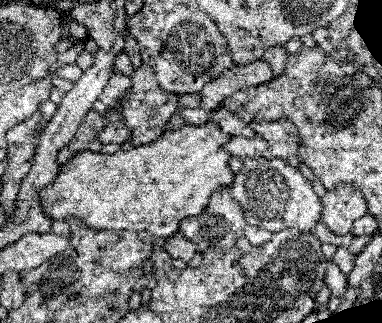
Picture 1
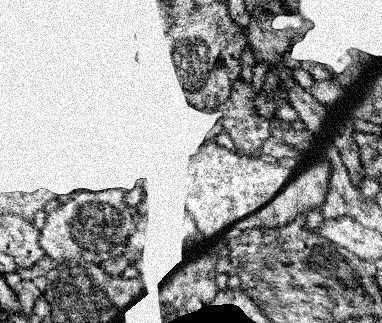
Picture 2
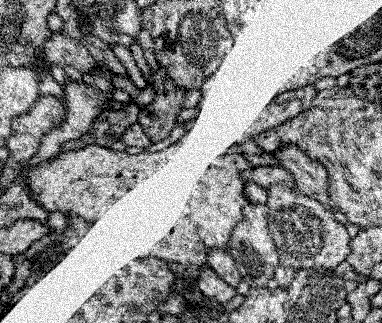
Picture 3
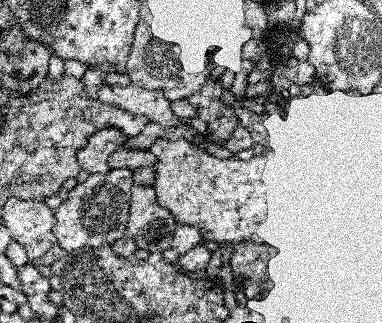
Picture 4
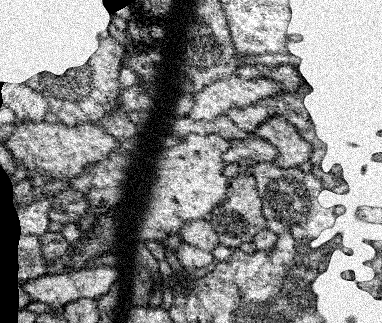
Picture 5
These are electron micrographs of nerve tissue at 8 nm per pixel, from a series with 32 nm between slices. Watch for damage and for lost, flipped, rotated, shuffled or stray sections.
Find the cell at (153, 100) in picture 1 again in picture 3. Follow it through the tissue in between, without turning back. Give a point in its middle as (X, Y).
(158, 119)

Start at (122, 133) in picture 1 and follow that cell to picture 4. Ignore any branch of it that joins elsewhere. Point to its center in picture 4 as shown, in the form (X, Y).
(242, 140)

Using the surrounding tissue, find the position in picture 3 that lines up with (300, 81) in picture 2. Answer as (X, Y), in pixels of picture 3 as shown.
(95, 50)

